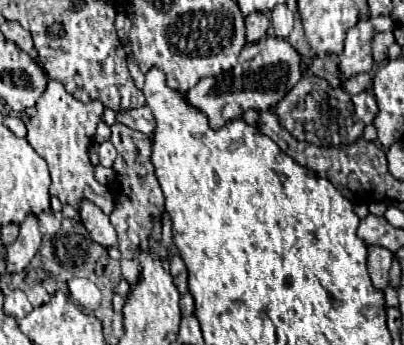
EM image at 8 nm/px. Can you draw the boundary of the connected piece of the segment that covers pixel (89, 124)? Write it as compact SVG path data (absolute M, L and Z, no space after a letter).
M49 79L47 89L37 103L37 115L31 117L27 125L27 141L49 165L50 196L59 197L61 203L67 203L75 209L79 207L79 199L89 199L109 215L115 207L115 195L105 185L97 183L93 165L87 155L91 145L89 135L95 135L95 127L101 121L101 115L103 105L99 101L81 103L73 95L69 95L59 81Z

